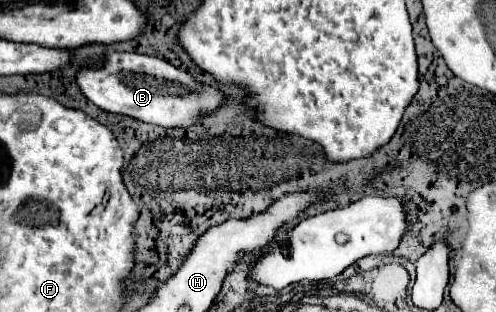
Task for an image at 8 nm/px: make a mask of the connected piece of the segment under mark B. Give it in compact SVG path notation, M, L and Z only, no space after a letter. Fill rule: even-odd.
M106 52L102 66L78 68L74 82L98 108L164 128L190 126L196 118L216 110L222 100L222 94L216 88L196 82L190 74L174 68L166 60L136 52Z

